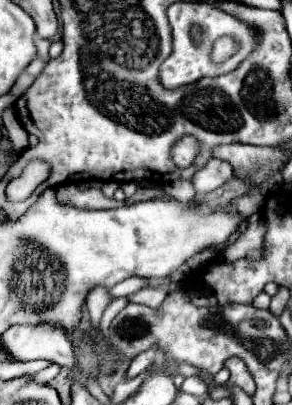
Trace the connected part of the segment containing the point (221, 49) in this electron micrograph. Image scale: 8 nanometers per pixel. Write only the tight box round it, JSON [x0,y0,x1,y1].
[212,37,236,61]

